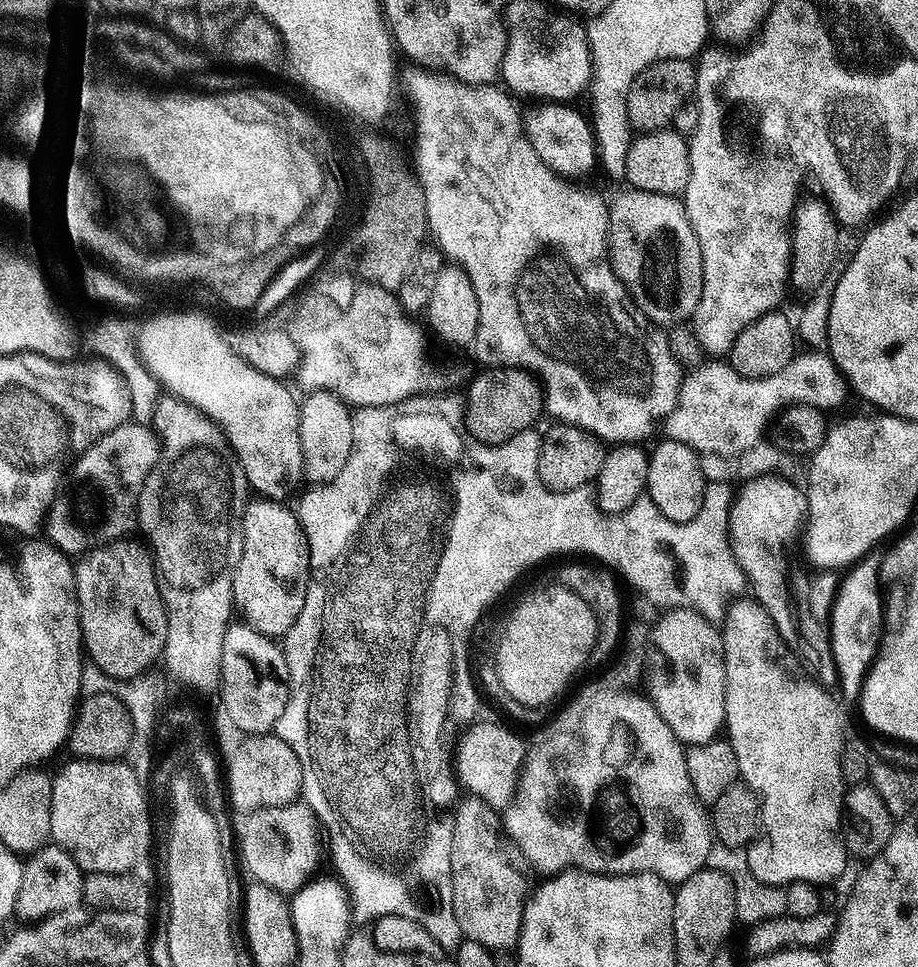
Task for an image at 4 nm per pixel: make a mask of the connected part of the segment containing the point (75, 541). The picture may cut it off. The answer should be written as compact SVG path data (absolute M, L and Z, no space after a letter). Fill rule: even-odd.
M125 422L104 436L98 437L89 448L85 448L71 461L72 473L69 476L67 473L66 487L62 495L57 494L53 497L52 504L48 507L46 519L42 524L43 531L45 533L48 531L46 533L48 543L53 544L58 551L69 558L79 558L95 548L131 537L132 531L135 533L138 528L136 510L140 506L140 491L159 457L160 439L147 424Z

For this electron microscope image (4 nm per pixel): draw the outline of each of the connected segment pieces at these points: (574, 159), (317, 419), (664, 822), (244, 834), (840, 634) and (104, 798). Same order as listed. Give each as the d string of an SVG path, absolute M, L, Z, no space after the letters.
M548 102L537 108L540 108L537 112L527 113L526 131L534 150L538 150L538 158L557 176L573 182L583 181L583 176L598 168L598 145L589 117L585 113L583 116L576 106L562 102Z
M312 390L309 396L303 397L300 404L300 437L304 447L306 472L313 481L327 482L335 478L338 470L346 466L354 446L353 409L347 400L335 390Z
M627 691L612 696L612 700L604 700L604 704L596 704L592 712L588 712L588 720L584 720L584 728L574 734L545 735L544 741L536 749L529 751L524 767L520 773L520 787L516 797L502 812L502 824L509 839L518 847L520 852L537 868L540 874L555 874L566 869L584 872L601 872L604 876L625 876L631 872L649 872L662 878L669 886L679 886L686 878L709 863L708 855L712 852L714 837L709 813L705 805L694 794L694 786L690 786L690 774L686 774L686 748L679 738L666 726L662 714L658 714L651 699L635 696L635 691Z
M297 802L294 804L282 804L282 805L274 805L269 808L260 808L256 812L247 813L243 817L244 820L244 829L240 832L240 856L244 859L244 868L246 871L252 875L251 879L258 884L265 884L266 886L270 886L274 890L278 890L279 892L283 892L285 894L291 894L296 892L297 889L301 888L303 884L307 883L310 875L312 873L312 867L316 864L316 832L318 836L318 821L316 819L316 815L312 813L312 809L308 807L307 804L303 802Z
M871 551L857 561L841 579L830 617L830 648L832 660L840 680L840 698L847 705L855 705L864 687L864 679L879 653L884 638L881 563L877 551Z
M69 759L69 764L52 776L50 802L51 839L65 848L78 862L81 872L132 872L135 864L148 852L152 844L152 816L148 813L148 800L140 785L141 773L136 772L123 759L81 760Z

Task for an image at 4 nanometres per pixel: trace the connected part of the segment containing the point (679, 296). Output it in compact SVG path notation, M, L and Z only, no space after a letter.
M627 190L613 203L608 217L610 255L618 278L628 288L636 304L654 324L671 326L691 321L702 298L702 250L690 226L690 218L680 196Z

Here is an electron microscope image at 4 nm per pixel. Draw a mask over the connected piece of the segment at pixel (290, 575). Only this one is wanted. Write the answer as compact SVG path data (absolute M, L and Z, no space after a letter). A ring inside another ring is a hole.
M256 498L244 512L244 549L232 574L232 598L243 623L264 636L282 638L298 622L308 589L308 539L300 517L279 500Z

